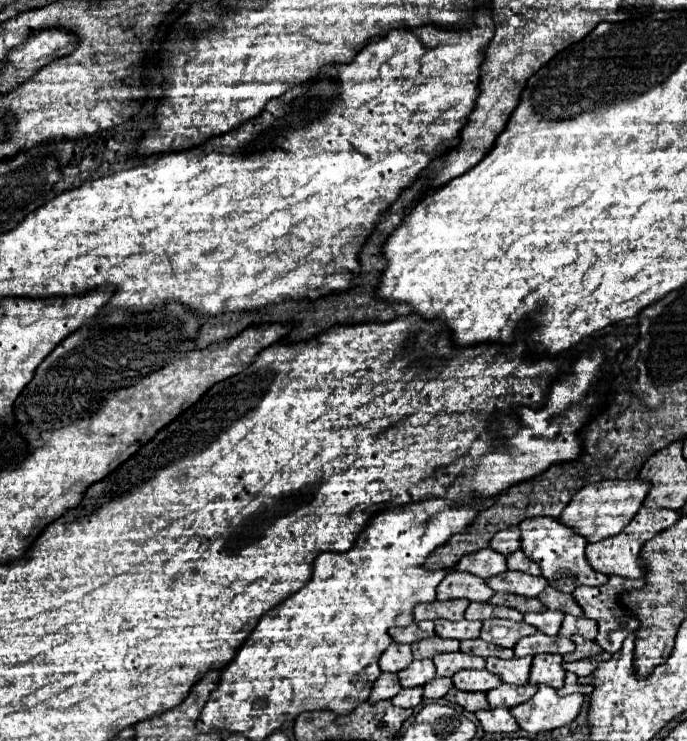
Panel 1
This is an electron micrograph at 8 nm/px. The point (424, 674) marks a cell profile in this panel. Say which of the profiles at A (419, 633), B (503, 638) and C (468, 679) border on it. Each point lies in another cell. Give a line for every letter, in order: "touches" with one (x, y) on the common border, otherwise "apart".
A: apart
B: apart
C: apart

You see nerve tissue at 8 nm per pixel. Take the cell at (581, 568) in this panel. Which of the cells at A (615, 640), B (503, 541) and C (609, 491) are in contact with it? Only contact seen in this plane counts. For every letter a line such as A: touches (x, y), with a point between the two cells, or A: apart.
A: touches (591, 585)
B: touches (520, 536)
C: touches (574, 529)

